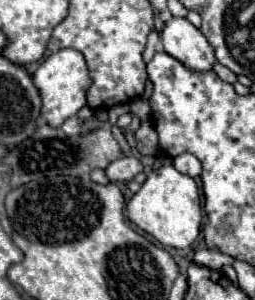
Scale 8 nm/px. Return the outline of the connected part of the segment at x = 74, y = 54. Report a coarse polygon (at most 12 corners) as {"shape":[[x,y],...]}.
{"shape":[[59,49],[33,73],[51,127],[87,105],[91,79],[77,49]]}

